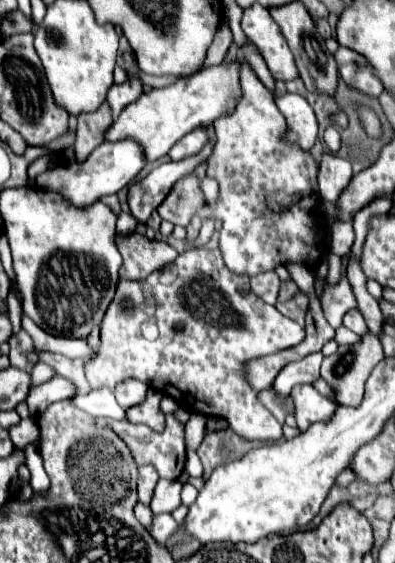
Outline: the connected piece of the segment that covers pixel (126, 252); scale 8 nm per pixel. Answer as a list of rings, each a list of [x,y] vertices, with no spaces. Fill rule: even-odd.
[[[139,233],[117,235],[117,247],[123,255],[123,265],[119,271],[121,279],[145,279],[149,273],[173,263],[177,257],[177,251],[169,243],[157,239],[151,241]]]

